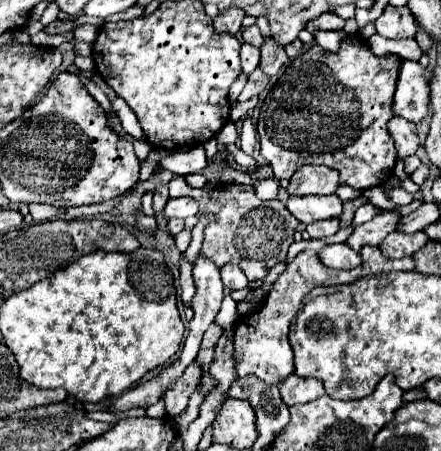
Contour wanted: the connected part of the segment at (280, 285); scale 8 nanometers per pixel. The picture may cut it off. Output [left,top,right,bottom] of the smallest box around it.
[233,247,413,385]

